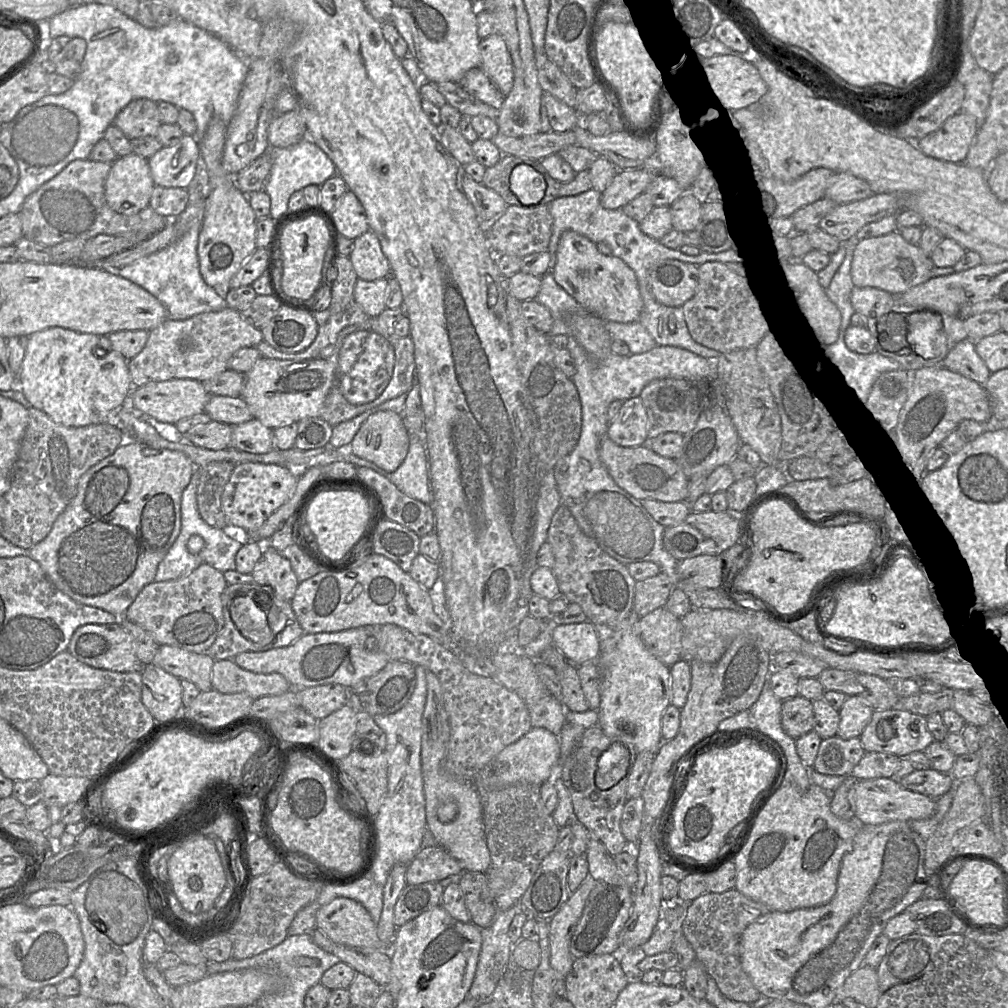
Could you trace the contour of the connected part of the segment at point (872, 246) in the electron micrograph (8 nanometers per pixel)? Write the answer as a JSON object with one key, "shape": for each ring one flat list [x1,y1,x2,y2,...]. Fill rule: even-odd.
{"shape":[[899,231,867,238,860,242,854,240,851,264,854,287,874,287,893,295,902,295,933,277,933,268,930,256,926,256,919,245,905,241]]}

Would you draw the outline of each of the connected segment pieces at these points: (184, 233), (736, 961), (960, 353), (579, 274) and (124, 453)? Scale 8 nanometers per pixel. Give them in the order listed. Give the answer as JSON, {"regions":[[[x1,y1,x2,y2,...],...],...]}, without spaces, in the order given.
{"regions":[[[201,154,195,177,187,190,188,204,177,216,178,239,164,249,142,257,120,268,117,272,117,275,135,283,156,297,165,307,167,319,174,320,184,320,200,313,218,311,227,306,223,292,207,285,199,269,198,239,204,220,206,198,210,193,209,174]],[[735,888,723,893,705,892,687,903,680,930,693,948,696,959,704,965,720,992,728,999,751,1004,762,997,742,968,740,939,748,925,770,912,765,904,746,897]],[[971,339,957,343,942,362,942,366,981,385,985,385,992,374,978,355,975,342]],[[573,230,565,231,559,241,556,264,549,271,584,309,602,320,620,323,639,321,643,300,634,270,621,258,602,254,597,244,587,237]],[[136,442,129,445,120,445,116,451,88,469,80,478,74,498,55,520,49,534,38,544,27,551,33,560,39,563,50,581,63,593,73,600,103,609,118,618,124,614,133,603,140,591,148,584,153,583,159,564,165,558,181,531,181,500,185,488,188,486,195,465,183,452,170,449,152,449,147,445]]]}

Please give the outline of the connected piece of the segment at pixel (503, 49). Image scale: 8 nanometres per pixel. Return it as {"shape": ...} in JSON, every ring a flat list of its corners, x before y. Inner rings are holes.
{"shape":[[493,33,479,43,481,56,480,68,496,85,499,91,507,96,514,82,513,64,508,47,498,33]]}

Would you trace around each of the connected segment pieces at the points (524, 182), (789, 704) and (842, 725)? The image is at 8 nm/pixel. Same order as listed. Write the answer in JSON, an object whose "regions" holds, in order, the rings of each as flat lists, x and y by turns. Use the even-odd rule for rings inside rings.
{"regions":[[[520,164,511,173,510,189,523,206,536,206,546,194,547,182,533,167]],[[800,695,784,700,781,724,784,731,794,739,813,731,815,726,813,700]],[[862,695,847,697,842,705,837,735,843,739,860,737,872,719,874,709]]]}

